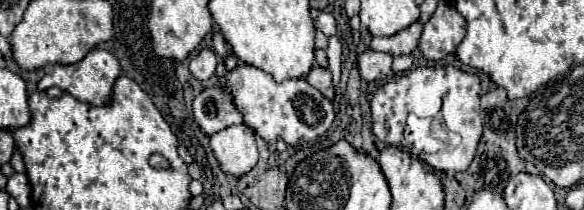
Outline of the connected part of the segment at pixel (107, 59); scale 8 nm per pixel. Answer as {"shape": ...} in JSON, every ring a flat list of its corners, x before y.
{"shape":[[92,49,80,63,74,63,74,65,52,65,48,69,48,73,42,77,42,81,38,83,38,89,46,91,48,87,60,87,62,91,70,93,78,101,84,101,84,103,100,107,100,105,112,103,114,83,116,83,116,79,120,75,122,75,122,69,118,65,118,59,112,53,108,53,104,49]]}

